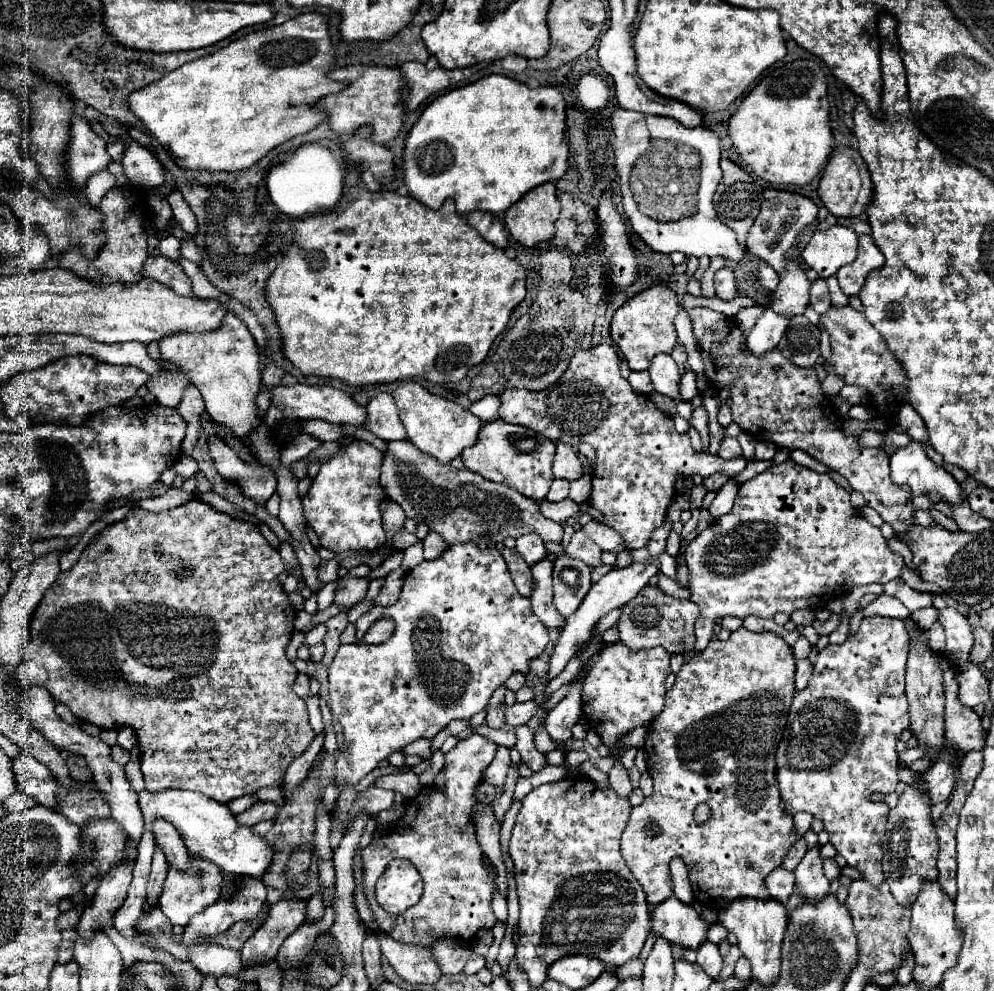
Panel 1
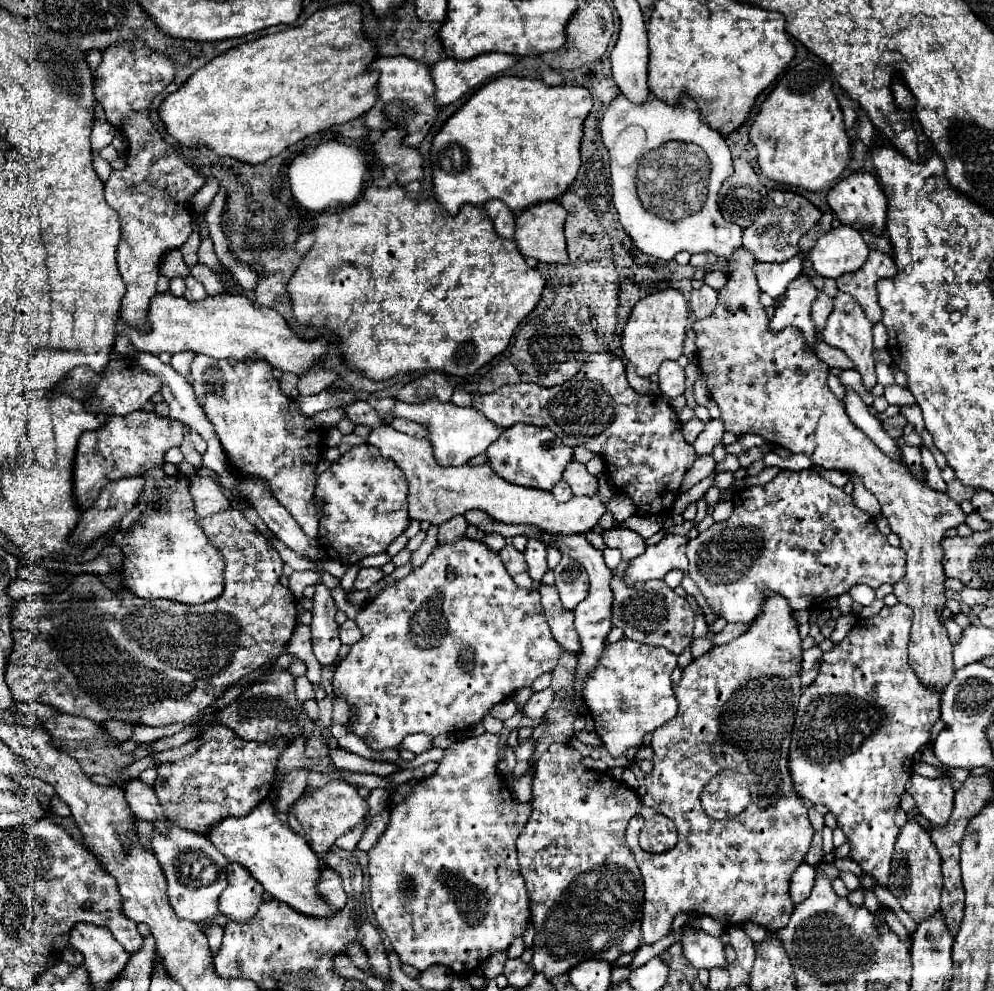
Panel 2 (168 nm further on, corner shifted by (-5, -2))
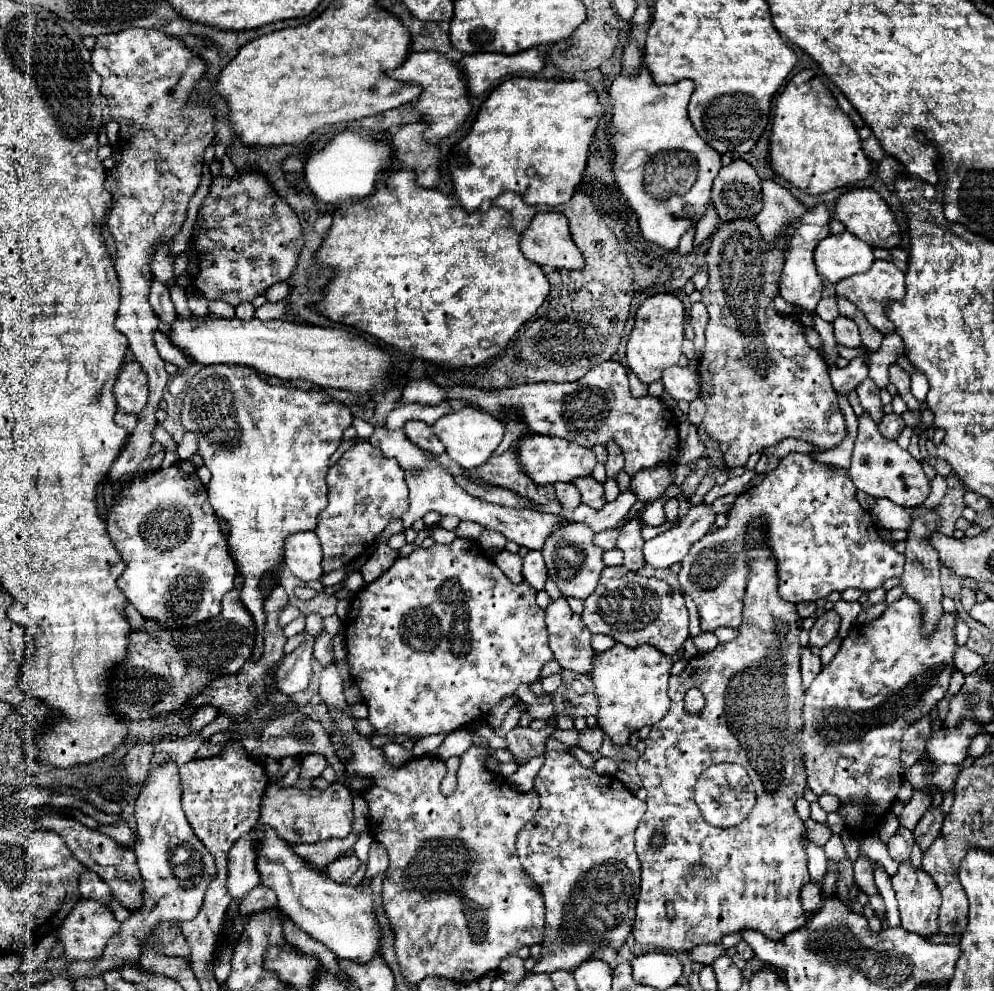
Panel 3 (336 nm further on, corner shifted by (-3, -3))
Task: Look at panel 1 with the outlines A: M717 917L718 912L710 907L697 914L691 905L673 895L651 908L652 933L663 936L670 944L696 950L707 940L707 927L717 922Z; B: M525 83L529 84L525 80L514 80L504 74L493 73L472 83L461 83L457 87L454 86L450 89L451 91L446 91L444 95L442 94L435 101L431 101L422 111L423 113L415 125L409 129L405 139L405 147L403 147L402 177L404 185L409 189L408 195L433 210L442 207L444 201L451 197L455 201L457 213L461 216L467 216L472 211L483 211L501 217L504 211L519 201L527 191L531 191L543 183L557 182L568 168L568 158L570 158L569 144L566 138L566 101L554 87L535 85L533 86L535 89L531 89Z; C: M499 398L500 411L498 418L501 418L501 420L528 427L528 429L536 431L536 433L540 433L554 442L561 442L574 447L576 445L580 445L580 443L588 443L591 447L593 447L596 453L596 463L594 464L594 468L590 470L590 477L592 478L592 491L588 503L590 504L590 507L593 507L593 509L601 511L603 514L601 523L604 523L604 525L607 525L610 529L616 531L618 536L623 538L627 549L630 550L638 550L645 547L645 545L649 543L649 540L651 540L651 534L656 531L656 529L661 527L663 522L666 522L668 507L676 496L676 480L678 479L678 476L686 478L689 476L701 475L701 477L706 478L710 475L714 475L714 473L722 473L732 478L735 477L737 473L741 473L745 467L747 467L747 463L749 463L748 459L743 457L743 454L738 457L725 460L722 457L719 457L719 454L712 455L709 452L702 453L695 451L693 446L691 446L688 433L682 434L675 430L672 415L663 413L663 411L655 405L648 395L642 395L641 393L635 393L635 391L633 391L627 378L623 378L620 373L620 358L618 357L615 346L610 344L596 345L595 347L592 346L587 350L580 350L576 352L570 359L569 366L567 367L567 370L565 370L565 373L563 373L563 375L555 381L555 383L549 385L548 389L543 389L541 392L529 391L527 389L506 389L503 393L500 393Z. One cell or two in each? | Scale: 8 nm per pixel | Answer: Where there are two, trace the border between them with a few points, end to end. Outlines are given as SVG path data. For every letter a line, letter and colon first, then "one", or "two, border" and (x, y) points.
A: one
B: one
C: one

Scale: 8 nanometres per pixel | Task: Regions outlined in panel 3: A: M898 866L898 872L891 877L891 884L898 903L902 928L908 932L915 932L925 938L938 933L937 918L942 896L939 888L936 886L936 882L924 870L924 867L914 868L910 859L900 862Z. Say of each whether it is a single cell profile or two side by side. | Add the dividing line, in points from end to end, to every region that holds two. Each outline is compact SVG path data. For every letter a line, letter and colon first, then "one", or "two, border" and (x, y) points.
A: one

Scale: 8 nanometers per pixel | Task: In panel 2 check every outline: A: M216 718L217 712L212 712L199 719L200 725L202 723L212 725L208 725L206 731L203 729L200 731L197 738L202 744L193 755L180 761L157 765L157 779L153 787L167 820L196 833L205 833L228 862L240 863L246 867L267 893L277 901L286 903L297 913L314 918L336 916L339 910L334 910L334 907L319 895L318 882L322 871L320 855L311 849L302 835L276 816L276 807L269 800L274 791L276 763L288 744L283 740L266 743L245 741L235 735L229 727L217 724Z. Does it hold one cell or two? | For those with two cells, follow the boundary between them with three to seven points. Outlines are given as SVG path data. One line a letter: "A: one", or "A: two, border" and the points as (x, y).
A: two, border (268, 798), (262, 800), (248, 814), (220, 819), (205, 833)

